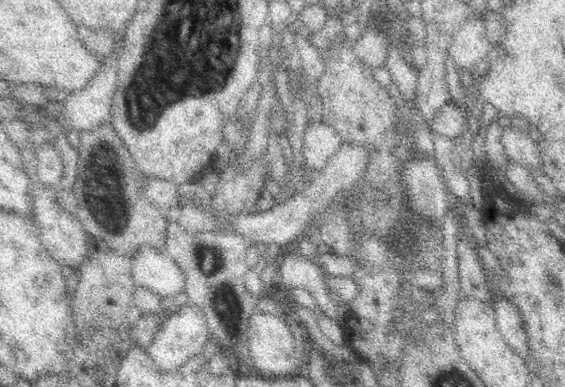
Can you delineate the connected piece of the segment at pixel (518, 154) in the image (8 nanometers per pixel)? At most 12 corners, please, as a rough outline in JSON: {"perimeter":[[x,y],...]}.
{"perimeter":[[505,126],[503,143],[513,163],[544,172],[544,158],[529,134]]}

